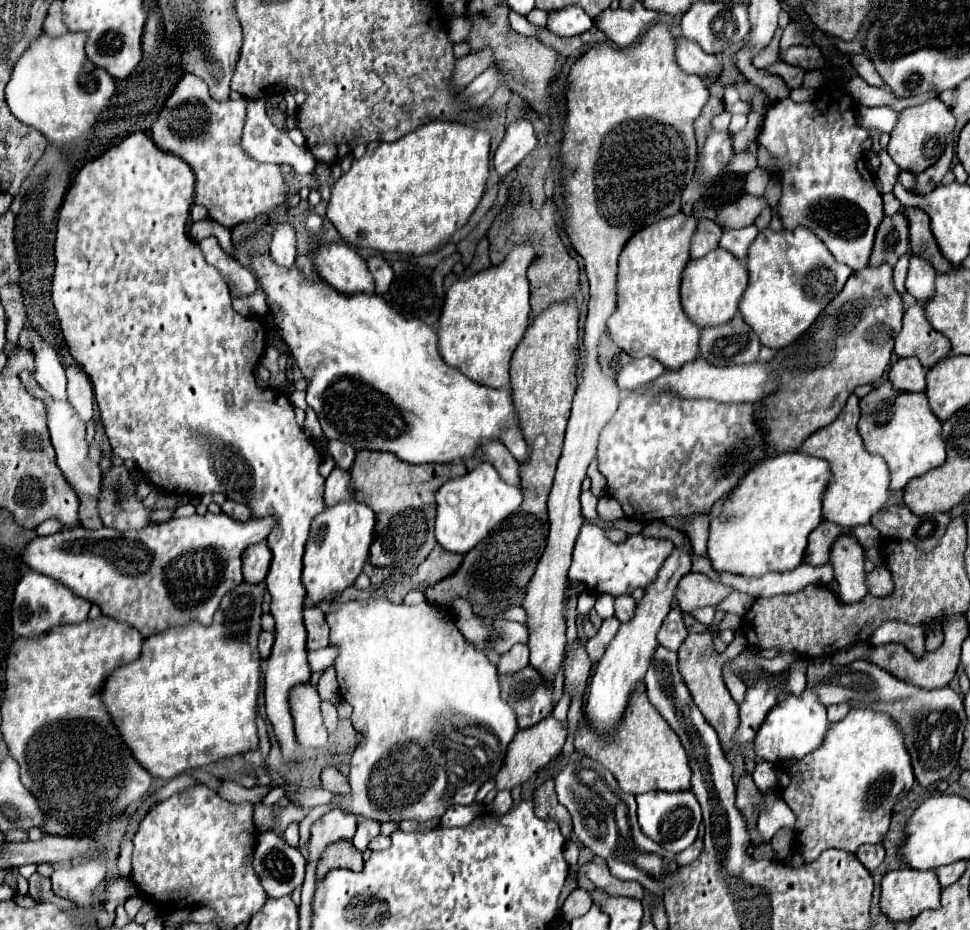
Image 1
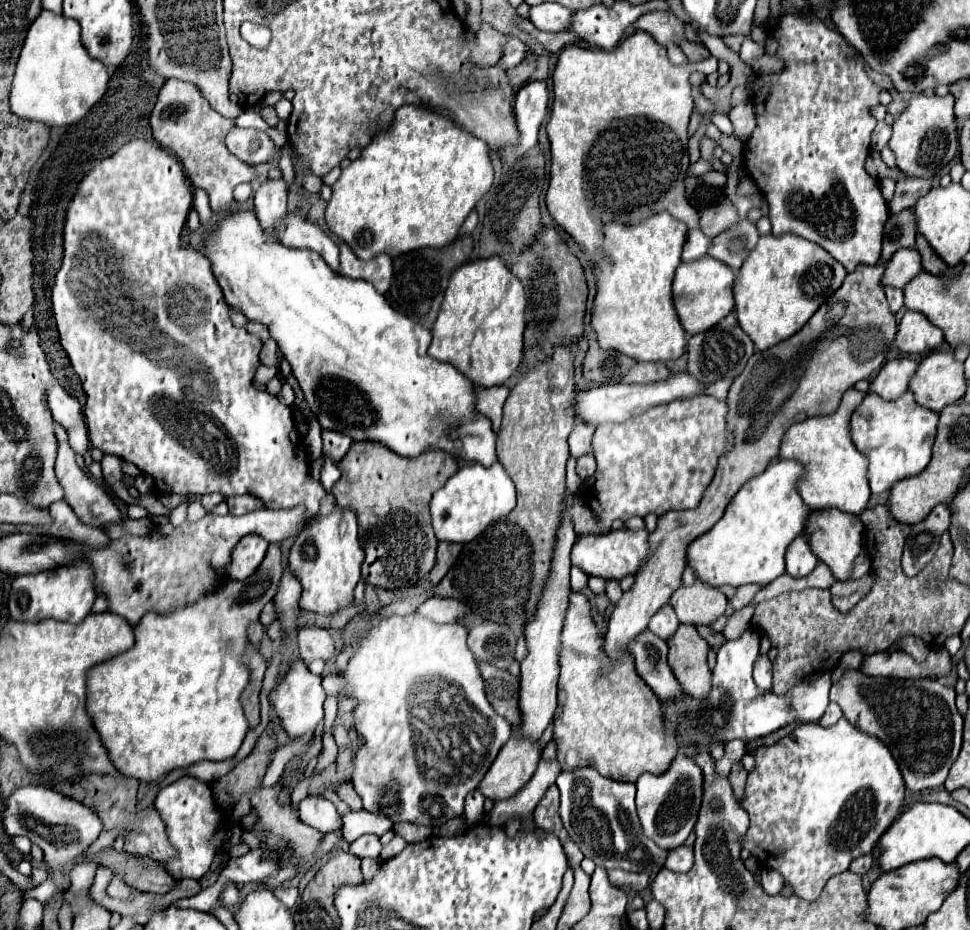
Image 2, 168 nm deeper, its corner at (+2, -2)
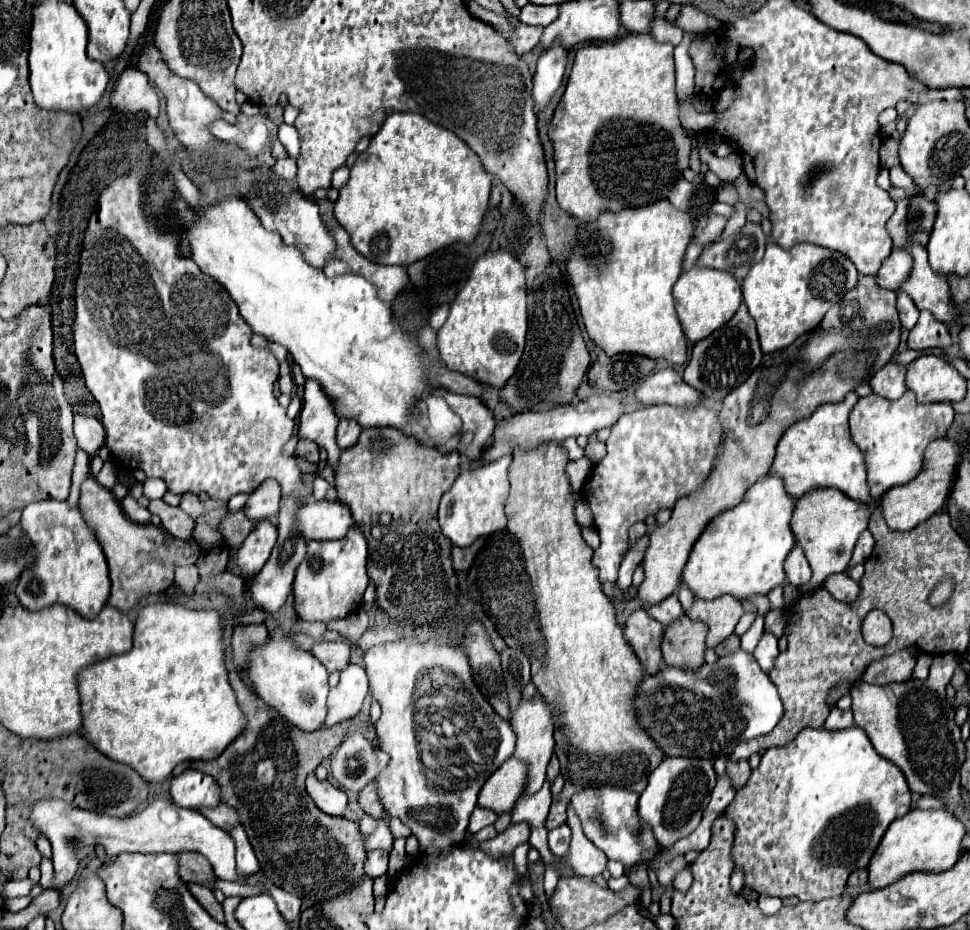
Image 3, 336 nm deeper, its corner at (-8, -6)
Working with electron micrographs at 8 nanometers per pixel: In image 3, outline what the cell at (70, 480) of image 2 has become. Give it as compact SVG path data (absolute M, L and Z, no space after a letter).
M92 475L82 483L80 491L80 511L84 521L96 531L96 537L106 553L112 593L108 605L128 611L132 609L146 593L160 593L174 583L174 569L180 565L196 565L202 549L194 541L182 541L166 537L162 529L154 525L138 525L130 521L112 491L102 487Z

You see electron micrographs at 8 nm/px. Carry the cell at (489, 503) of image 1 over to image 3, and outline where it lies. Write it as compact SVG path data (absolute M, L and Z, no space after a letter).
M502 457L490 465L472 469L472 471L462 471L450 491L442 495L440 501L440 513L438 513L438 523L442 533L456 545L456 547L468 547L472 545L478 537L490 535L506 525L506 497L508 497L508 467L512 463L512 457Z

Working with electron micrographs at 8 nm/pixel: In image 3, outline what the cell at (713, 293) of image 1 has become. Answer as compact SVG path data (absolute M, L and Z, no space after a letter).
M692 267L690 271L684 271L678 277L674 285L674 301L676 301L676 313L680 317L686 339L690 343L696 343L708 337L724 323L728 323L728 319L738 311L742 303L742 291L740 291L740 283L726 271Z

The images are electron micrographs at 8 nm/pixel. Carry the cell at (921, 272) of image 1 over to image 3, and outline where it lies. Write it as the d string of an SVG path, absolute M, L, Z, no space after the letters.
M894 247L892 255L886 257L886 261L882 263L882 267L880 267L878 275L876 275L878 285L896 291L902 285L902 281L910 275L910 269L912 269L910 253L904 251L904 249Z

